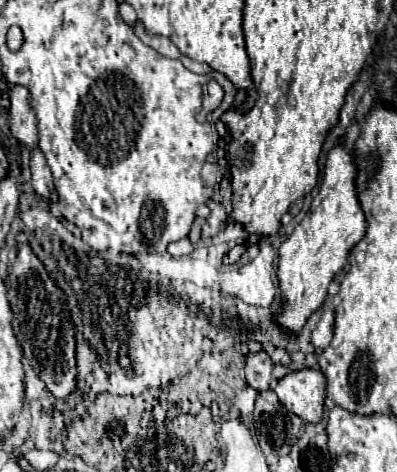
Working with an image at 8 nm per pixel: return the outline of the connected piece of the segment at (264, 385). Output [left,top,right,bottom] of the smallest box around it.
[244,351,272,393]

